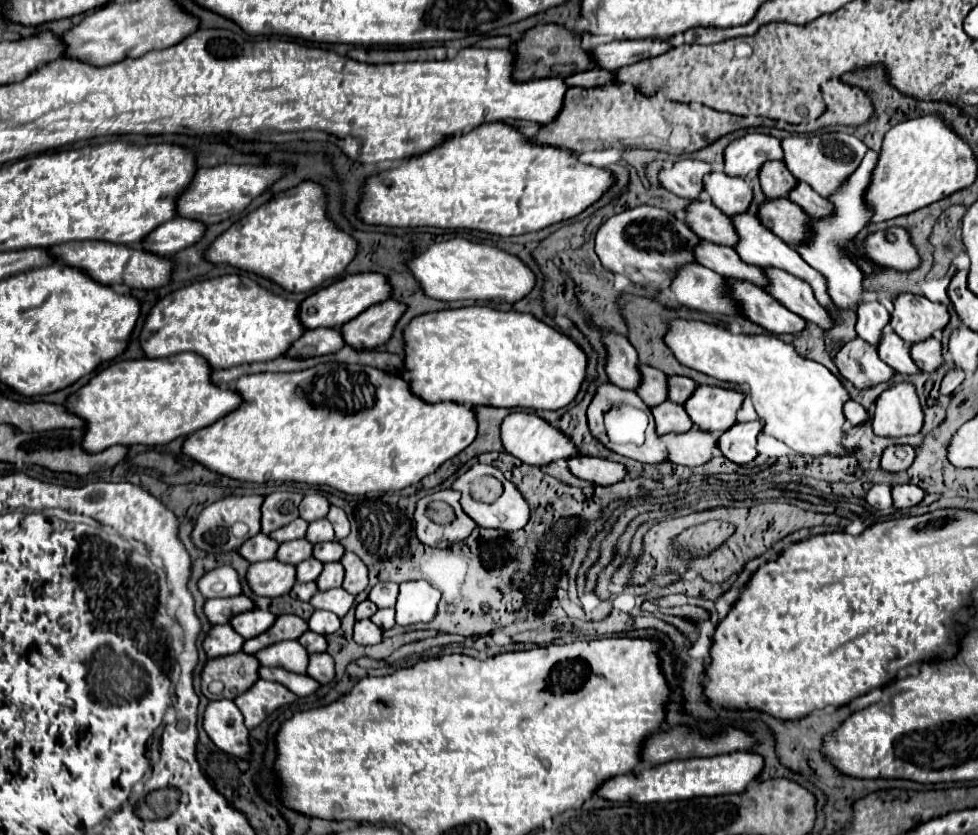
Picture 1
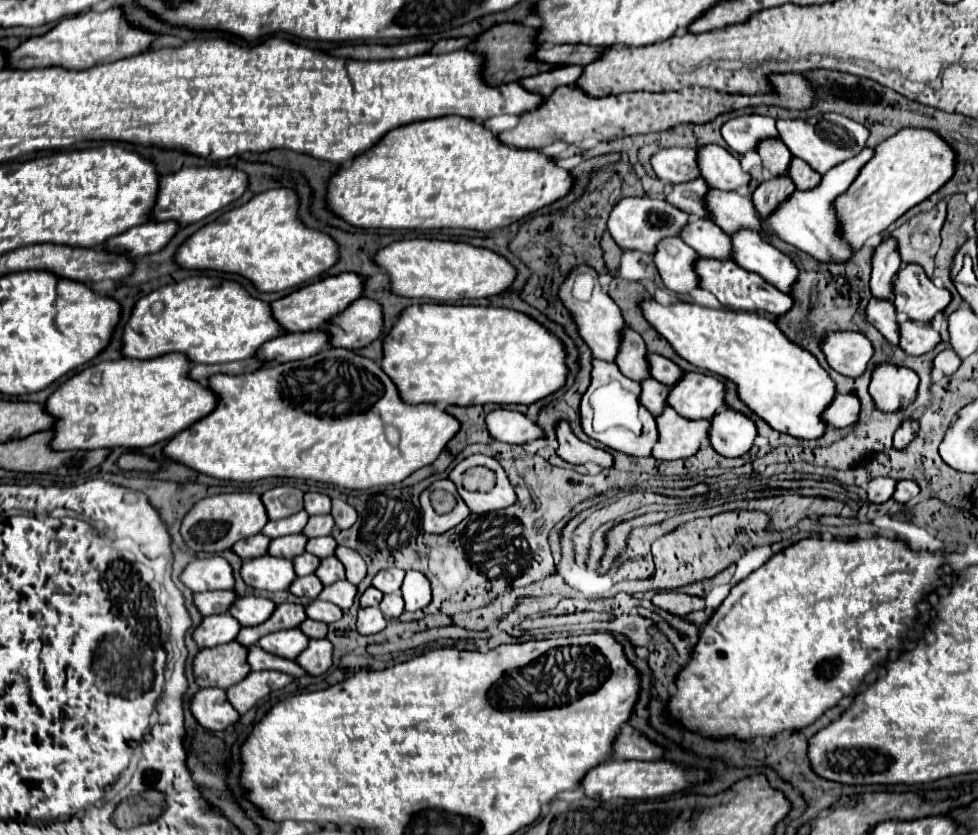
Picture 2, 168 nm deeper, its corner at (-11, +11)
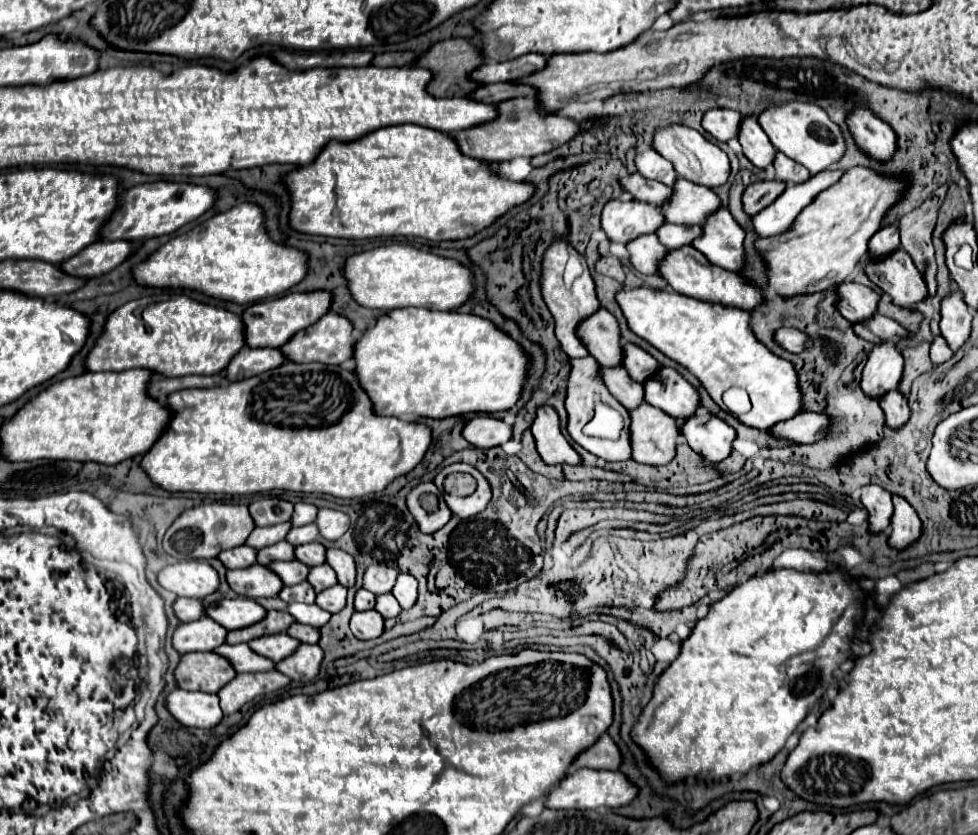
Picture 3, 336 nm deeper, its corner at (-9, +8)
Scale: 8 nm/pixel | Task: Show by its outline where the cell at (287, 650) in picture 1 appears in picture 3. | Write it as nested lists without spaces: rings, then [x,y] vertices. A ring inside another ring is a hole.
[[[277,633],[277,635],[263,635],[247,643],[255,653],[261,653],[263,657],[269,657],[271,661],[279,663],[281,659],[293,655],[301,641],[295,641],[287,633]]]

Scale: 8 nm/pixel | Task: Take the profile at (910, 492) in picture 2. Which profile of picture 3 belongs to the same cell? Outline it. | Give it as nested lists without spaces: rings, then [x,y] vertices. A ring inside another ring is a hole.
[[[893,495],[893,505],[895,505],[895,513],[891,517],[889,545],[897,549],[905,549],[921,535],[921,521],[915,509],[909,505],[909,501],[903,499],[901,495]]]

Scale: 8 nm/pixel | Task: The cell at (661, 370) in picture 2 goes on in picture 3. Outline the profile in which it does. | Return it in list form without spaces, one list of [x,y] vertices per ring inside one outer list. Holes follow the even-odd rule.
[[[627,343],[623,353],[625,353],[623,367],[631,375],[631,379],[635,379],[637,383],[645,383],[661,367],[653,355],[649,355],[645,349],[641,349],[637,345]]]

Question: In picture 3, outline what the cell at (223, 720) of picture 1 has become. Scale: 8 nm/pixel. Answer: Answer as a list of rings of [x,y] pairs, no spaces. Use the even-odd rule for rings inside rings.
[[[175,689],[173,693],[167,695],[167,709],[185,727],[213,729],[223,719],[219,697],[201,691],[195,693],[185,689]]]

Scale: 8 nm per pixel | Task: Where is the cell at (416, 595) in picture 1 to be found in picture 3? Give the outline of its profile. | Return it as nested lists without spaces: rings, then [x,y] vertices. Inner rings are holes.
[[[401,573],[397,577],[397,583],[395,583],[395,599],[399,601],[399,605],[403,609],[411,609],[417,601],[417,595],[419,595],[419,583],[413,575],[405,575]]]

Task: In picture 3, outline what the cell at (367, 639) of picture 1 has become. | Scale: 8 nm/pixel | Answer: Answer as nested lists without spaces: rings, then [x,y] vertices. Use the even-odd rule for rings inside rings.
[[[375,609],[355,611],[351,617],[351,631],[357,639],[375,639],[383,633],[383,617]]]

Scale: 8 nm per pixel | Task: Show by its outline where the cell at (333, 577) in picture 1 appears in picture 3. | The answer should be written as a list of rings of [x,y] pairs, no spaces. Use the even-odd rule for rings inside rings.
[[[327,563],[317,565],[317,567],[311,567],[307,581],[313,585],[313,589],[315,589],[317,593],[321,593],[323,589],[333,587],[333,585],[339,583],[337,577],[335,577],[335,573],[333,573],[333,569],[331,569]]]

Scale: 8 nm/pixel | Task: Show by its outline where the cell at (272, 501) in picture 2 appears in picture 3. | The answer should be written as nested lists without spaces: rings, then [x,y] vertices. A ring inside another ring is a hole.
[[[259,497],[249,505],[249,511],[255,519],[257,527],[277,525],[289,521],[293,515],[293,503],[277,497]]]

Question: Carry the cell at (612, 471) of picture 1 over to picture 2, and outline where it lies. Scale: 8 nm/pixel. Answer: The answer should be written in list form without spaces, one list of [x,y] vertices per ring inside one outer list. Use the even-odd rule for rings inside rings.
[[[561,420],[555,426],[555,434],[557,434],[557,456],[569,464],[585,464],[585,462],[595,462],[601,468],[611,468],[613,466],[613,458],[609,452],[599,450],[589,446],[587,442],[581,442],[569,428],[569,424],[565,420]]]

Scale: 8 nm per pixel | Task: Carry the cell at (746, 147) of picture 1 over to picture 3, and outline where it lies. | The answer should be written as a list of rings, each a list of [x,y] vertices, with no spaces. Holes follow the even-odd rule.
[[[711,109],[703,117],[703,127],[707,133],[711,133],[717,141],[727,143],[733,137],[739,137],[743,115],[729,109]]]

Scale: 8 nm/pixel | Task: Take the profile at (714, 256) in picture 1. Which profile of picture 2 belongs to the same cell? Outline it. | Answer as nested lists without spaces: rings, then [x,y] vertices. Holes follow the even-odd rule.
[[[707,218],[689,220],[687,226],[683,226],[683,234],[679,234],[679,238],[683,238],[683,242],[703,258],[731,258],[729,236]]]

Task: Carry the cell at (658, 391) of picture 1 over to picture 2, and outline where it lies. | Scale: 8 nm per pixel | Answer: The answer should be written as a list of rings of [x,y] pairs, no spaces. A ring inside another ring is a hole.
[[[629,326],[623,328],[623,340],[619,344],[619,356],[615,358],[615,364],[631,380],[641,382],[643,378],[649,378],[649,370],[647,370],[649,364],[647,364],[645,342]]]

